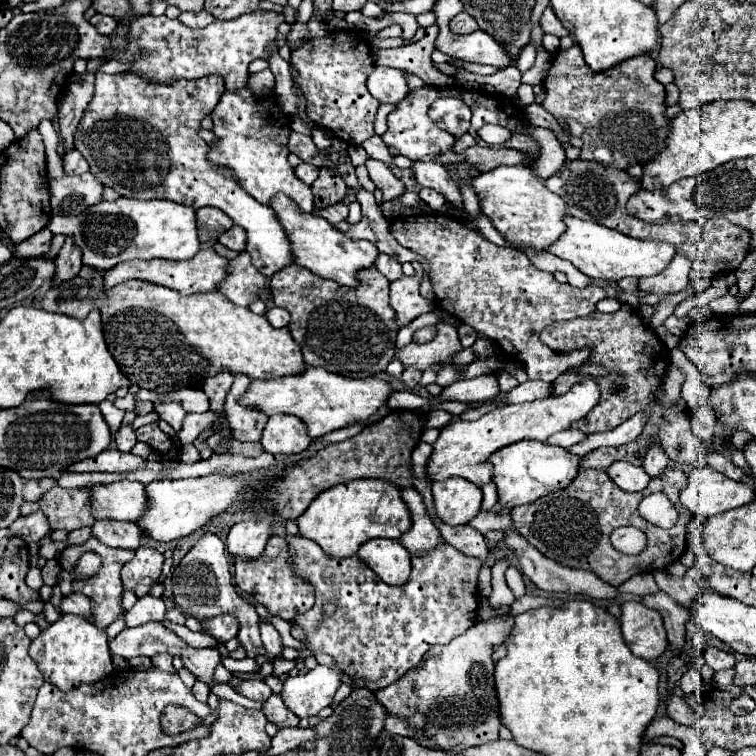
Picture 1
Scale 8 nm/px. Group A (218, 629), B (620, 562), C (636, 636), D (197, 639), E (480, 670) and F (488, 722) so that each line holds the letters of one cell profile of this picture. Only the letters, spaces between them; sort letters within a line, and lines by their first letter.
A
B
C
D
E F

